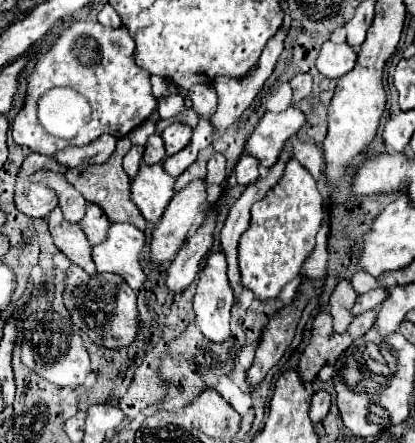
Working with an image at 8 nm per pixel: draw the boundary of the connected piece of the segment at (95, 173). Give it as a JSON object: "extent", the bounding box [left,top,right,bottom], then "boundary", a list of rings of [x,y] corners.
{"extent":[65,137,147,231],"boundary":[[[123,137],[123,139],[119,139],[119,143],[117,143],[111,159],[107,159],[107,163],[95,165],[95,167],[81,167],[79,171],[67,169],[65,177],[89,203],[97,203],[105,211],[105,215],[109,217],[111,223],[131,223],[137,229],[145,231],[147,221],[143,219],[137,205],[131,201],[131,179],[125,175],[125,171],[121,167],[121,161],[129,149],[131,149],[131,141],[127,137]]]}

